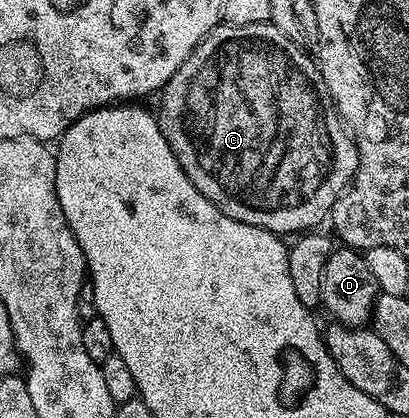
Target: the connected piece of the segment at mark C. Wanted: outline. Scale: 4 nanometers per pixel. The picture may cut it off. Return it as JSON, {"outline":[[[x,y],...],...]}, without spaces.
{"outline":[[[222,22],[217,28],[213,28],[207,36],[192,50],[190,57],[182,63],[180,70],[172,74],[172,78],[161,89],[162,105],[156,108],[158,125],[168,142],[172,146],[172,154],[180,162],[184,174],[228,218],[244,222],[248,226],[260,226],[269,232],[287,234],[302,234],[307,230],[314,230],[319,227],[321,220],[325,221],[334,209],[334,203],[339,200],[342,193],[350,187],[354,176],[358,172],[358,146],[354,137],[350,135],[347,127],[338,115],[338,108],[330,97],[328,86],[320,74],[315,57],[298,49],[299,45],[288,39],[283,32],[276,30],[272,23],[253,24],[252,26],[232,26]]]}

